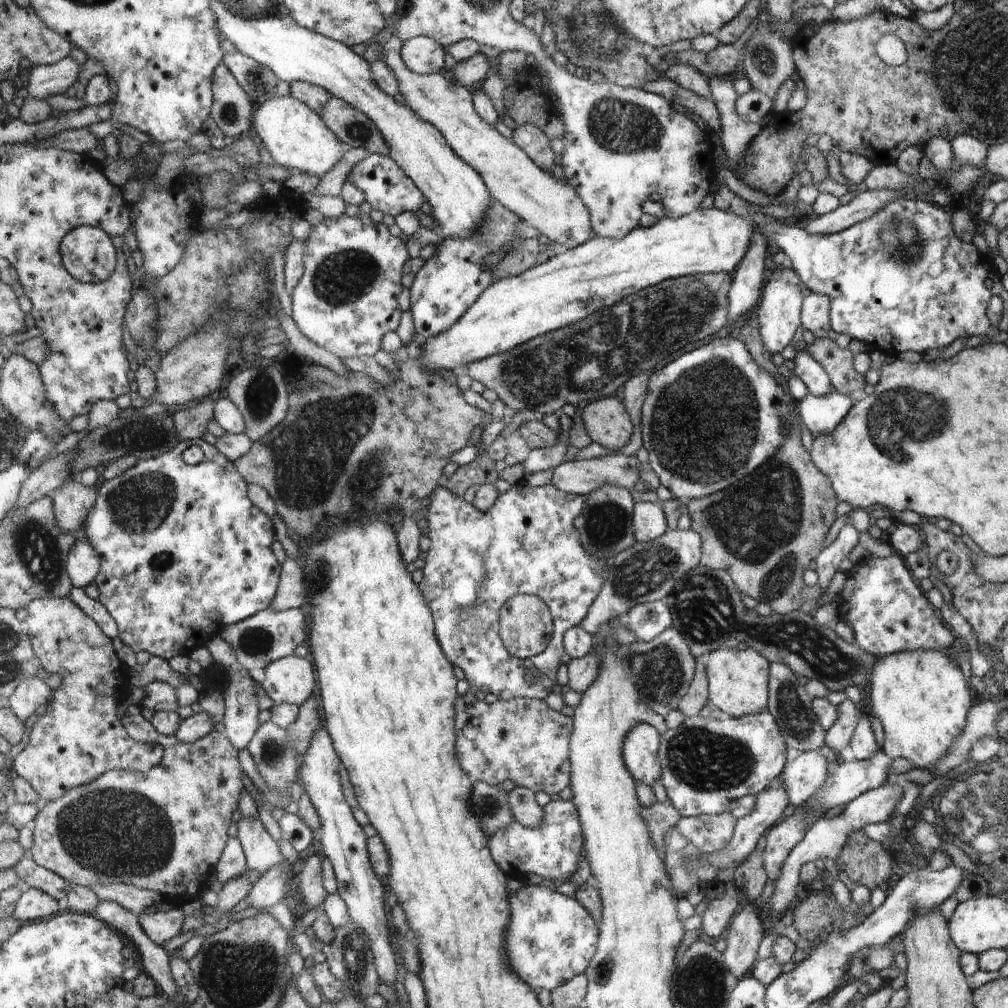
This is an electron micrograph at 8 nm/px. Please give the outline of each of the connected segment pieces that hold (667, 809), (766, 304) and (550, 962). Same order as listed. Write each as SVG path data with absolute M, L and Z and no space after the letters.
M653 803L648 807L642 806L640 816L646 821L650 838L654 846L664 852L665 837L673 830L682 817L676 807L667 804Z
M787 262L773 272L770 281L763 289L758 306L753 311L757 316L760 336L768 353L772 355L781 353L792 342L792 338L800 326L800 304L803 303L799 276Z
M525 883L524 888L512 892L509 900L512 932L508 930L506 950L508 960L512 960L512 968L516 968L516 974L524 982L532 983L540 992L543 989L552 992L562 984L568 983L574 976L586 972L597 950L599 927L576 898L559 894L556 890L550 890L542 884Z

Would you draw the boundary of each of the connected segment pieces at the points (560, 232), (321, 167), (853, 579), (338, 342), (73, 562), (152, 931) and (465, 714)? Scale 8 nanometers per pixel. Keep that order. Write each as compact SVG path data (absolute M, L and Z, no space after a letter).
M392 36L390 41L383 45L381 60L383 64L393 73L398 82L399 94L404 96L408 109L418 114L422 120L434 125L443 134L447 144L454 150L462 160L466 161L472 169L486 182L487 189L490 190L491 198L494 202L510 209L518 217L522 218L524 224L540 231L540 234L548 238L549 243L554 242L565 246L567 249L579 247L587 243L588 234L592 230L590 222L590 212L583 204L582 198L578 196L570 185L564 184L560 179L546 170L542 170L536 165L522 149L510 139L504 138L497 130L488 125L482 117L476 113L473 90L466 89L463 85L456 85L450 76L445 74L420 75L411 72L403 62L401 49L403 42Z
M271 95L260 102L255 113L253 130L253 134L266 146L275 165L319 178L342 158L346 149L316 112L290 95L283 98Z
M896 552L886 557L872 557L856 566L847 576L845 588L835 604L839 621L850 624L856 635L854 644L876 659L905 651L941 651L958 663L959 654L968 652L962 642L958 642L960 638L954 638L934 614Z
M346 214L337 218L324 218L318 226L313 226L311 236L304 241L307 247L307 252L304 258L304 273L300 278L298 285L292 290L292 320L296 324L298 331L303 334L304 337L314 342L316 345L324 348L327 352L334 354L340 359L350 359L355 357L374 357L374 355L380 350L380 344L382 344L382 338L386 332L394 332L398 322L400 322L400 308L398 308L398 296L402 292L402 284L400 284L400 278L402 278L402 270L404 270L404 264L406 260L411 258L408 256L408 250L406 246L402 244L401 238L394 238L388 228L381 224L374 224L367 214L361 214L354 217L348 217Z
M88 538L78 540L69 557L68 573L74 587L86 589L100 576L102 560Z
M178 906L178 908L168 912L144 914L140 920L148 936L160 947L164 946L164 948L169 949L166 944L170 944L177 935L184 931L187 917L184 910Z
M516 697L508 701L502 701L501 699L496 700L493 704L487 704L485 700L480 702L474 702L474 704L466 704L462 698L460 701L455 702L455 708L458 709L458 720L456 720L456 728L460 728L458 732L458 750L460 750L460 764L464 764L464 772L468 772L468 776L476 778L478 781L486 782L490 785L500 785L505 780L513 780L518 787L525 787L531 789L535 794L539 791L543 791L545 794L559 794L566 787L571 787L571 733L574 731L574 720L568 718L560 712L554 712L548 708L548 704L544 700L530 699L523 697Z

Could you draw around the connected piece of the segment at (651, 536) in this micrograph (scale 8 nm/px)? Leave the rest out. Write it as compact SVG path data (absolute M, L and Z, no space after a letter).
M641 502L633 507L633 536L636 543L648 543L667 532L662 503Z

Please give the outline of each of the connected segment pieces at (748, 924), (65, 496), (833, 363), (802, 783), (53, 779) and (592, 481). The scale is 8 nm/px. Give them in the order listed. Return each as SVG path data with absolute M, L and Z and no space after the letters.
M743 901L743 905L743 910L740 910L740 912L731 919L728 938L726 938L728 946L726 946L724 952L721 952L725 968L729 971L730 977L736 981L744 977L744 974L754 966L754 962L756 962L756 952L758 952L758 944L760 944L762 934L764 934L764 932L762 932L762 924L760 924L760 920L758 920L754 908L747 906L746 901Z
M81 480L68 482L54 495L55 514L59 526L66 532L82 529L97 504L99 490L86 486Z
M816 336L814 342L804 350L826 370L834 390L850 395L851 399L852 393L859 390L860 397L861 390L866 385L865 376L854 371L853 354L850 350L841 350L828 337Z
M809 751L785 764L778 780L790 805L802 807L825 784L829 761L826 751Z
M71 597L37 599L29 605L27 611L29 612L29 616L25 625L30 632L30 636L33 638L33 648L35 649L36 654L38 654L38 657L42 660L43 666L48 673L58 674L58 672L60 672L64 678L60 688L54 694L55 698L52 698L52 703L47 704L48 711L46 715L38 718L38 722L33 726L30 743L13 761L11 767L12 772L14 772L17 776L23 777L25 780L28 780L28 782L30 782L30 784L34 786L34 789L39 793L43 803L46 803L63 798L69 791L92 783L93 781L100 779L109 771L119 769L122 771L150 773L154 768L156 768L156 766L162 764L165 758L165 747L162 746L162 744L153 743L151 741L134 739L130 736L130 730L128 730L127 726L123 724L123 721L120 720L120 716L118 716L118 712L116 712L116 708L118 708L118 696L120 696L120 692L124 690L122 686L130 686L130 684L126 684L126 682L130 682L130 669L126 666L126 664L124 664L124 662L122 662L122 660L120 660L120 658L118 658L118 654L116 654L116 650L114 650L114 642L112 638L108 637L107 634L104 633L104 630L100 627L100 624L92 618L92 616L89 616L86 612L84 612L84 610L80 608L80 606L76 604Z
M614 454L591 460L565 461L554 470L551 484L564 493L583 495L584 497L588 497L594 490L606 484L631 491L638 482L641 473L646 472L646 468L649 467L641 464L635 455L625 456L624 454Z

